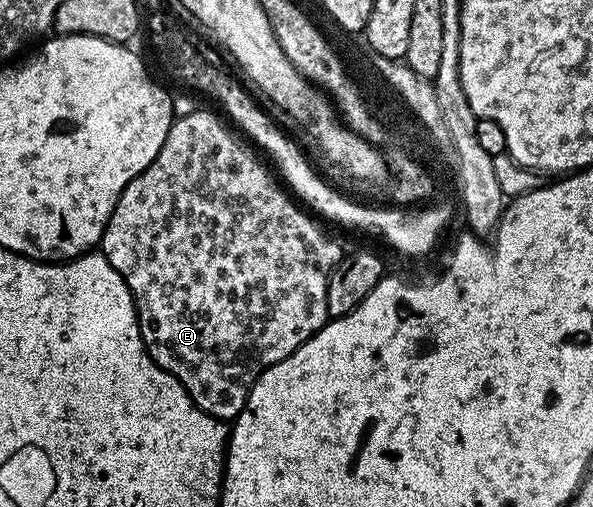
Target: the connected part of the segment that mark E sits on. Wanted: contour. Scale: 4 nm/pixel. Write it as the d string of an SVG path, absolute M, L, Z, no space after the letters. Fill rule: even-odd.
M198 107L192 114L175 118L171 123L173 125L169 127L168 133L163 134L164 142L150 167L143 169L122 191L99 248L110 267L114 267L118 275L122 275L122 279L128 284L128 290L132 292L144 346L158 363L158 367L177 377L192 402L202 411L221 419L234 419L242 411L248 392L252 390L252 385L262 370L298 351L302 343L306 343L321 327L328 324L330 318L326 307L326 283L332 274L332 268L340 261L342 250L326 230L320 229L321 222L293 200L289 190L282 187L274 176L273 170L267 164L264 166L251 153L253 150L210 110Z

